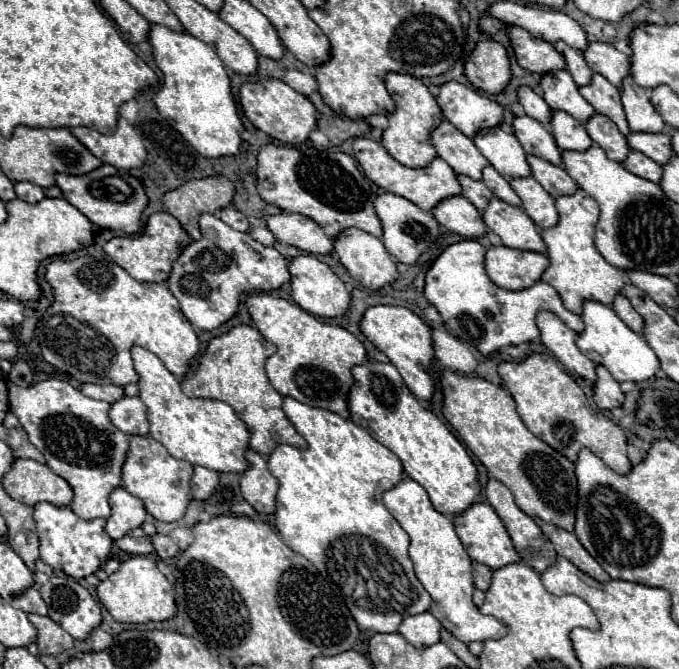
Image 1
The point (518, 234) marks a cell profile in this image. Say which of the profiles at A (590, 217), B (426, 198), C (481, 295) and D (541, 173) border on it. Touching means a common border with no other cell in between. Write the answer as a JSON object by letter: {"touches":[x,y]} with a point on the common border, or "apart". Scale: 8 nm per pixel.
{"A":{"touches":[543,242]},"B":"apart","C":"apart","D":"apart"}

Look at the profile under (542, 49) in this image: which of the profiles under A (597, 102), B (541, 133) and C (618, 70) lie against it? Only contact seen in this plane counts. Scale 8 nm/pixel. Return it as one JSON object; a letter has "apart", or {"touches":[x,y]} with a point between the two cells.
{"A":"apart","B":"apart","C":"apart"}

